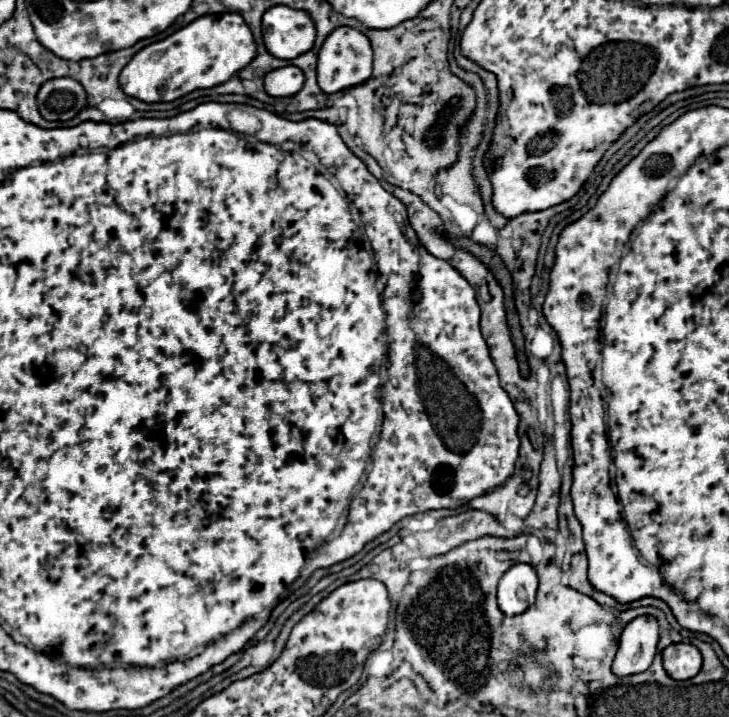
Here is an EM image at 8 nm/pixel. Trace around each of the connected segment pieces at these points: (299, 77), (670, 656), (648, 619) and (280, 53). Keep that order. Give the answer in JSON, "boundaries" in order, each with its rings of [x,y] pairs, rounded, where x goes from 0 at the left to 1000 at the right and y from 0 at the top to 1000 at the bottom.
{"boundaries":[[[[391,92],[364,106],[364,126],[369,134],[377,134],[377,137],[402,134],[416,123],[416,114],[418,114],[418,106],[413,95]]],[[[918,898],[909,909],[909,929],[923,948],[945,948],[962,934],[962,909],[951,898]]],[[[877,859],[863,868],[849,893],[849,907],[841,921],[841,937],[846,943],[885,937],[901,912],[901,895],[904,870],[896,859]]],[[[374,8],[361,22],[361,56],[377,81],[402,84],[432,61],[432,31],[416,14]]]]}

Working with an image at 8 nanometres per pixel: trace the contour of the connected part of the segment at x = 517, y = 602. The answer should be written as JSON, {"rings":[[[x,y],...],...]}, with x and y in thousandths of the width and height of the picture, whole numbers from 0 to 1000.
{"rings":[[[726,787],[701,789],[684,809],[682,840],[690,856],[717,856],[731,840],[737,826],[737,801]]]}

